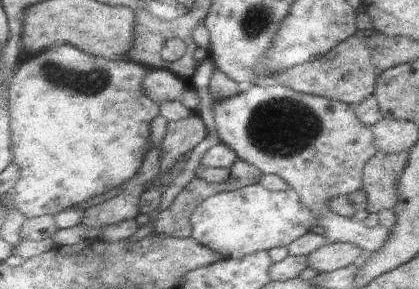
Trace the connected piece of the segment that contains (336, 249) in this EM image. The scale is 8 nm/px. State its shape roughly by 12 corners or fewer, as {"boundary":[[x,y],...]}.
{"boundary":[[327,243],[307,255],[307,265],[333,272],[353,264],[362,248]]}

